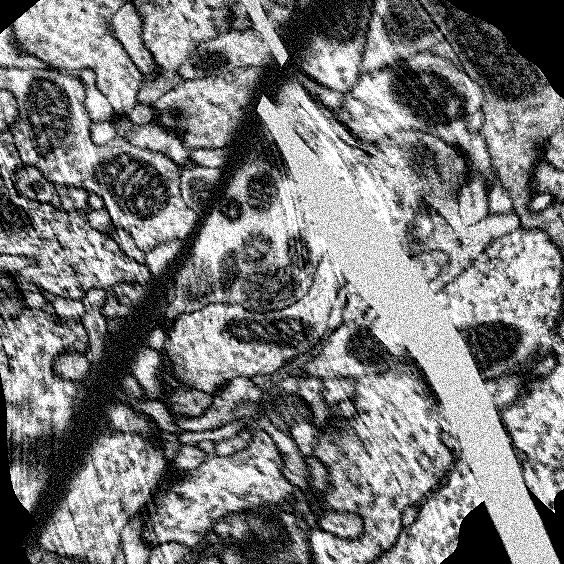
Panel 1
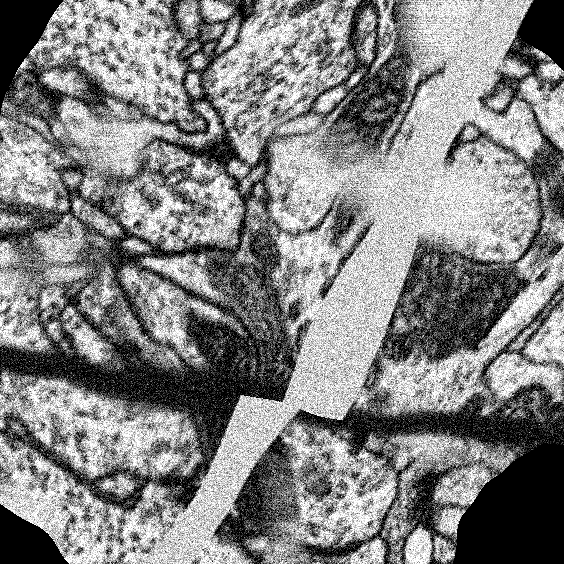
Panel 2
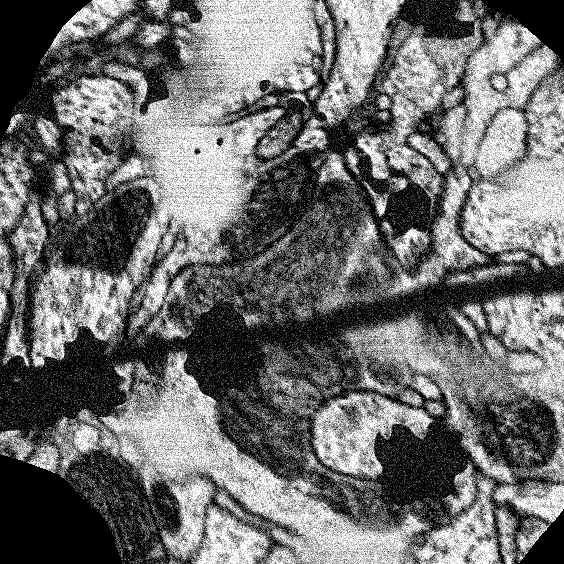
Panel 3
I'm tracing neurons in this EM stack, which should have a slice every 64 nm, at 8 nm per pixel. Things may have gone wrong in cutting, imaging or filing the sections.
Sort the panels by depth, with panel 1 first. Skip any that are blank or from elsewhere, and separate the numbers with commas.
1, 2, 3

